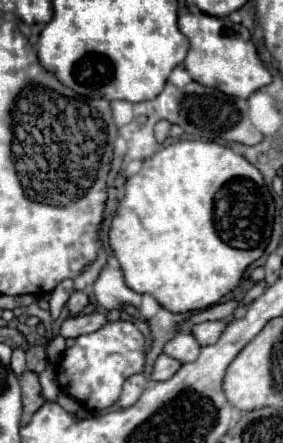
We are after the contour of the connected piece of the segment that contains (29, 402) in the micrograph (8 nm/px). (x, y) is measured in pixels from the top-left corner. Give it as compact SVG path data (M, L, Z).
M24 371L18 379L20 379L20 385L22 385L22 403L24 403L22 425L26 425L32 419L32 415L46 403L46 399L42 397L40 381L38 381L36 373Z

